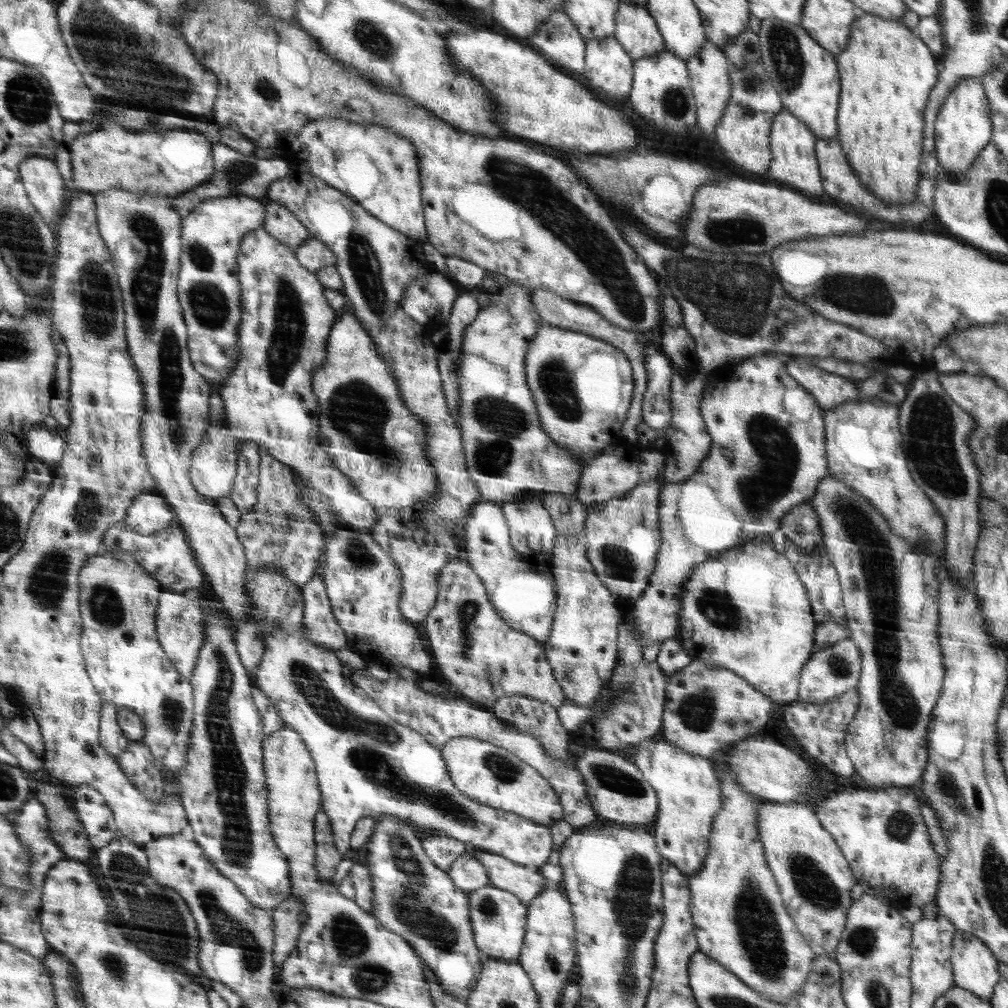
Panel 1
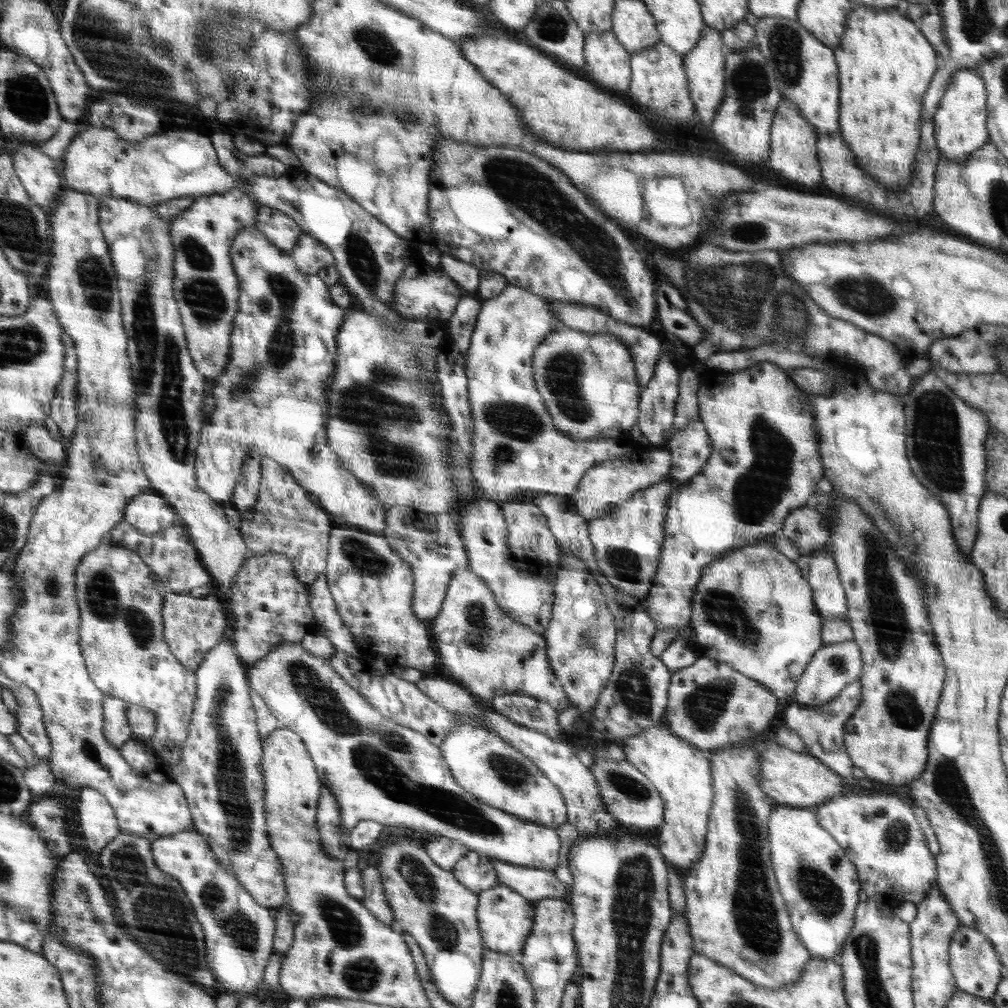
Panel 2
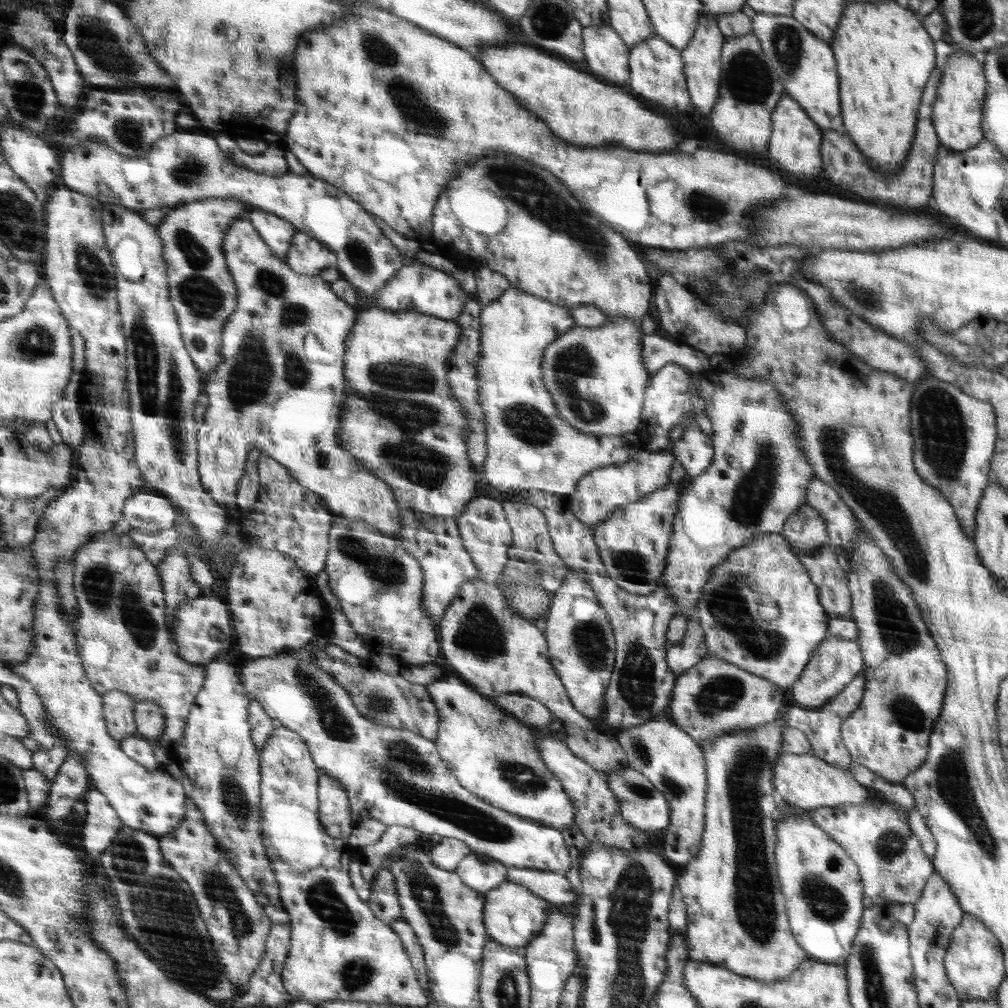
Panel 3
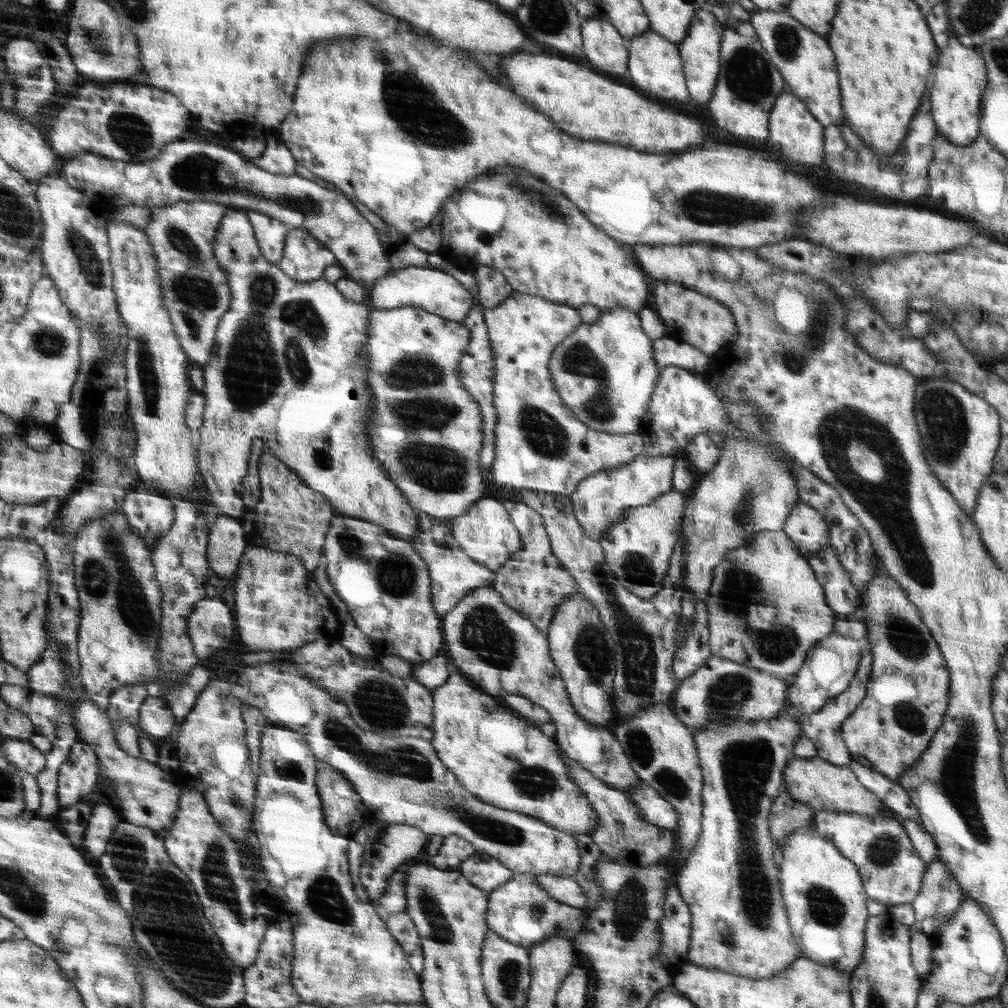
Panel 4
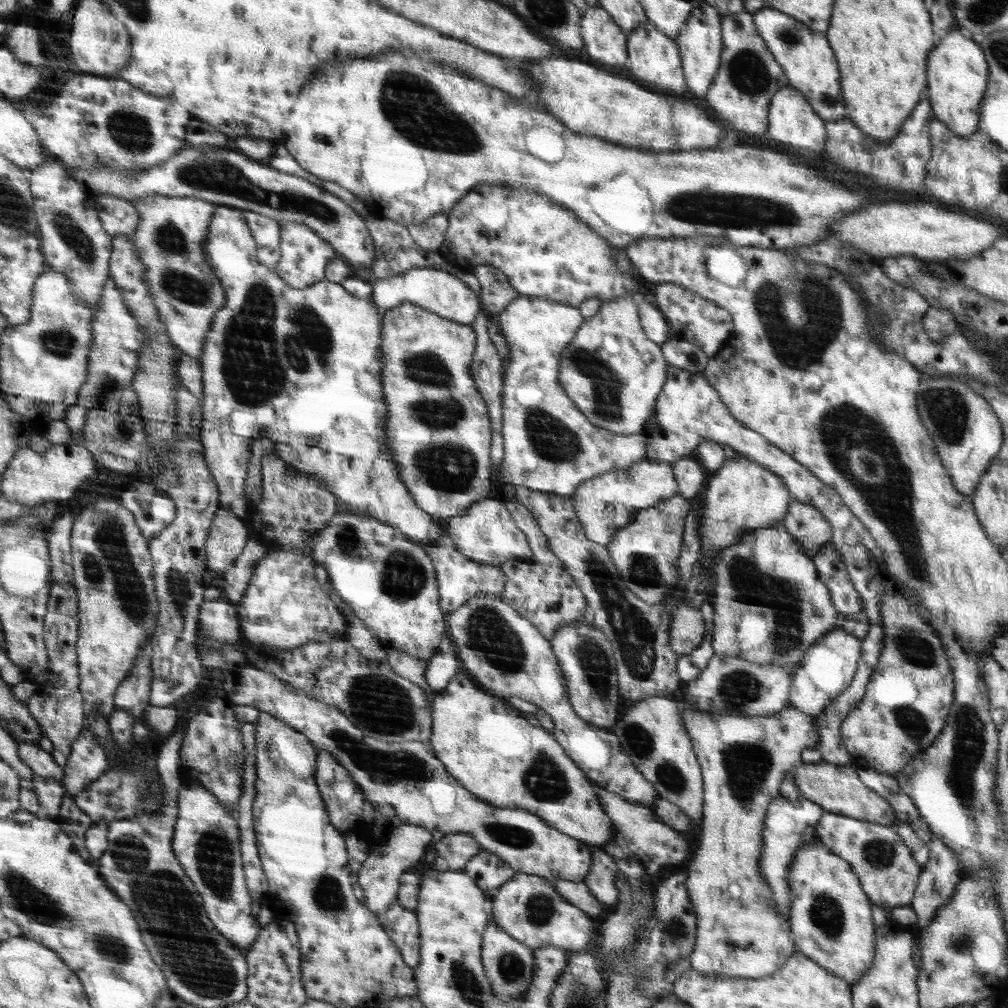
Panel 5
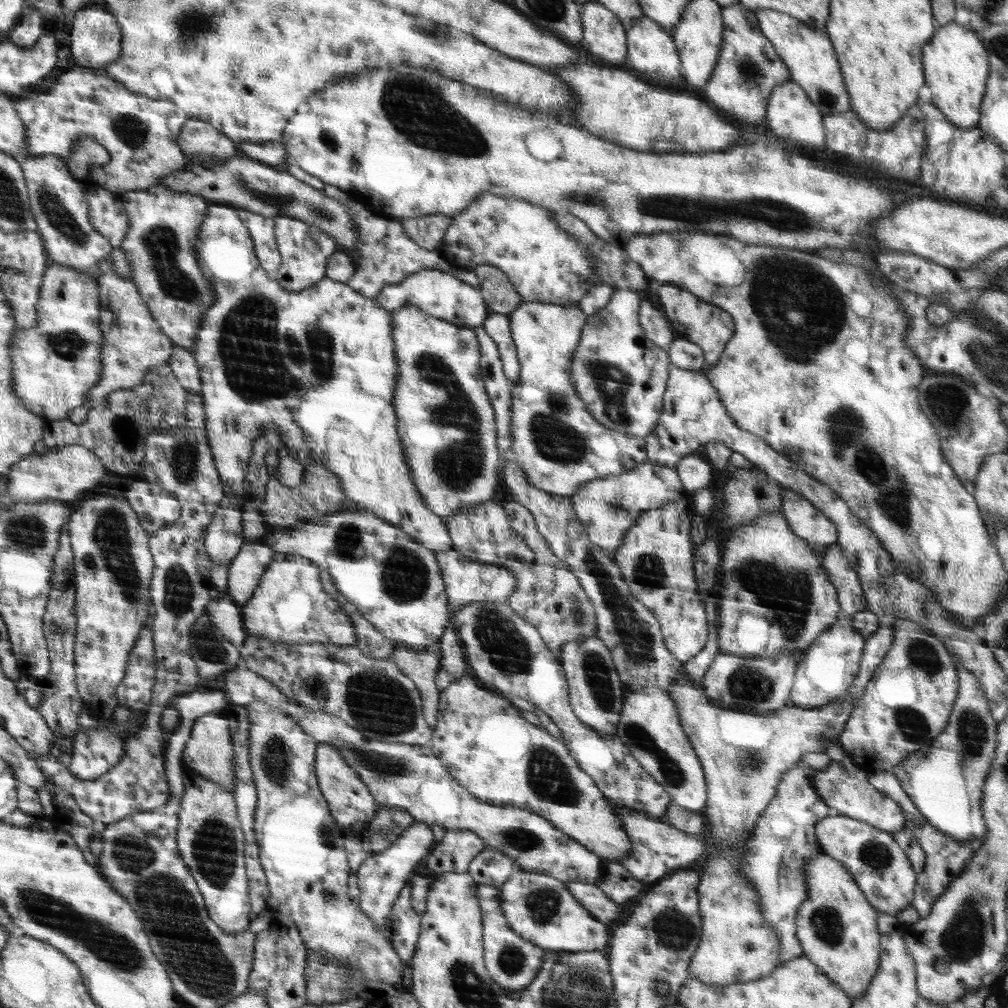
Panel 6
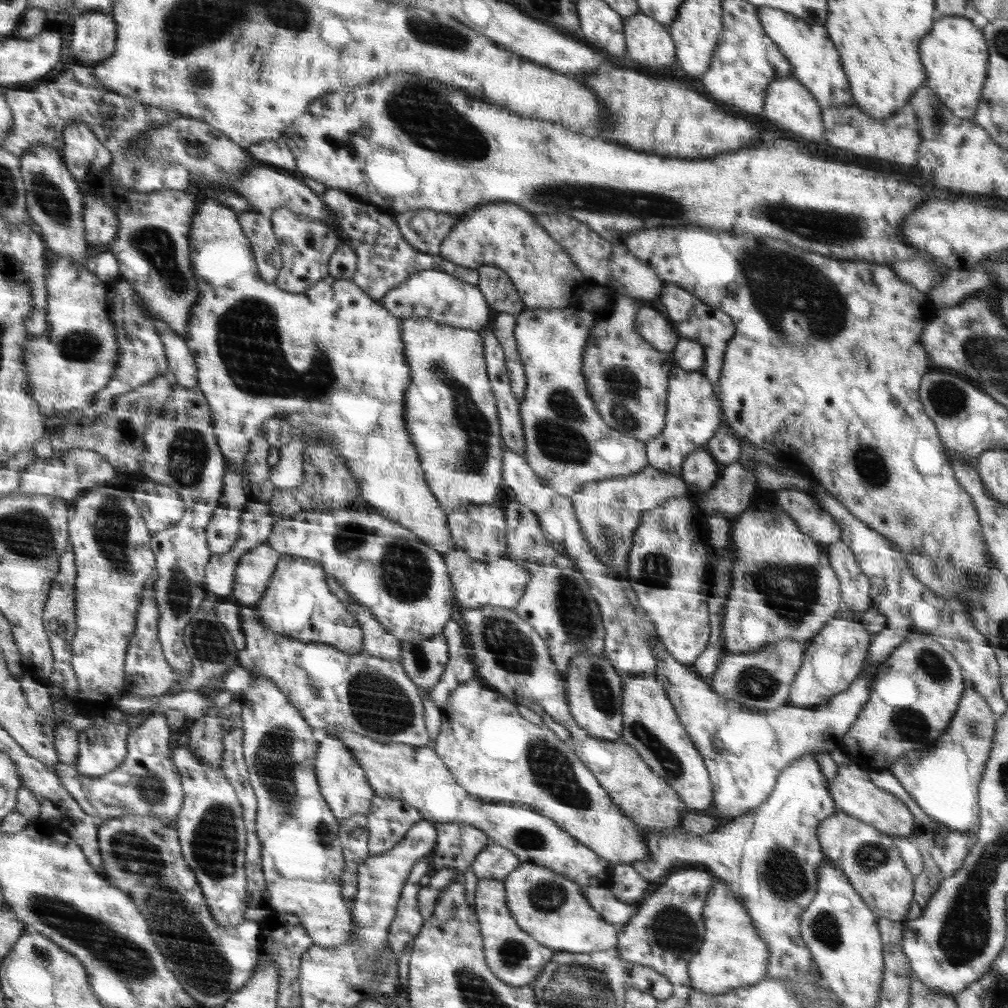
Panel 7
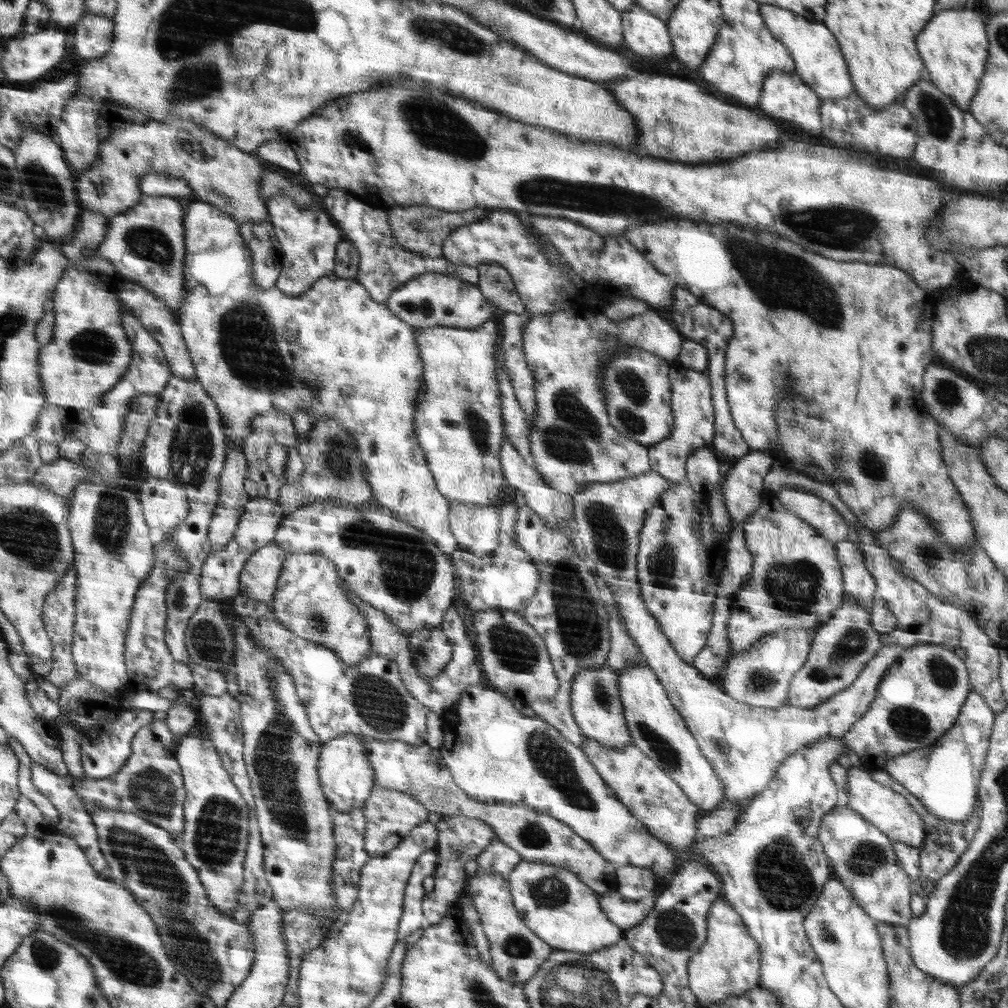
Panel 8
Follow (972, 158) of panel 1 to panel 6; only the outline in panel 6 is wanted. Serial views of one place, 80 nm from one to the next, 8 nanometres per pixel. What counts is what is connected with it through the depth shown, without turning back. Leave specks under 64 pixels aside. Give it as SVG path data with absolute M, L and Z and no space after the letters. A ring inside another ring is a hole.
M950 22L941 26L923 47L927 94L938 110L954 126L978 124L982 97L990 72L988 52L979 36L970 28Z

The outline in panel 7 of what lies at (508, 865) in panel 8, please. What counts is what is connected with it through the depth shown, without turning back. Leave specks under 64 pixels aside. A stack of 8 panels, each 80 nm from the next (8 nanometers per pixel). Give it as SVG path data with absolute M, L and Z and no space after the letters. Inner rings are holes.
M490 842L471 866L478 880L493 878L503 881L520 864L518 857L510 850Z

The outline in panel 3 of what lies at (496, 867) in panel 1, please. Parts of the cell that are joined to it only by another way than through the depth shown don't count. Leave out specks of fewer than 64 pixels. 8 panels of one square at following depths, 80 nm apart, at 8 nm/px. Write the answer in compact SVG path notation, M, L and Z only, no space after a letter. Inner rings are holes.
M506 867L505 873L506 881L520 882L522 886L528 886L534 894L556 905L573 906L578 900L578 892L573 889L564 873L516 867Z

